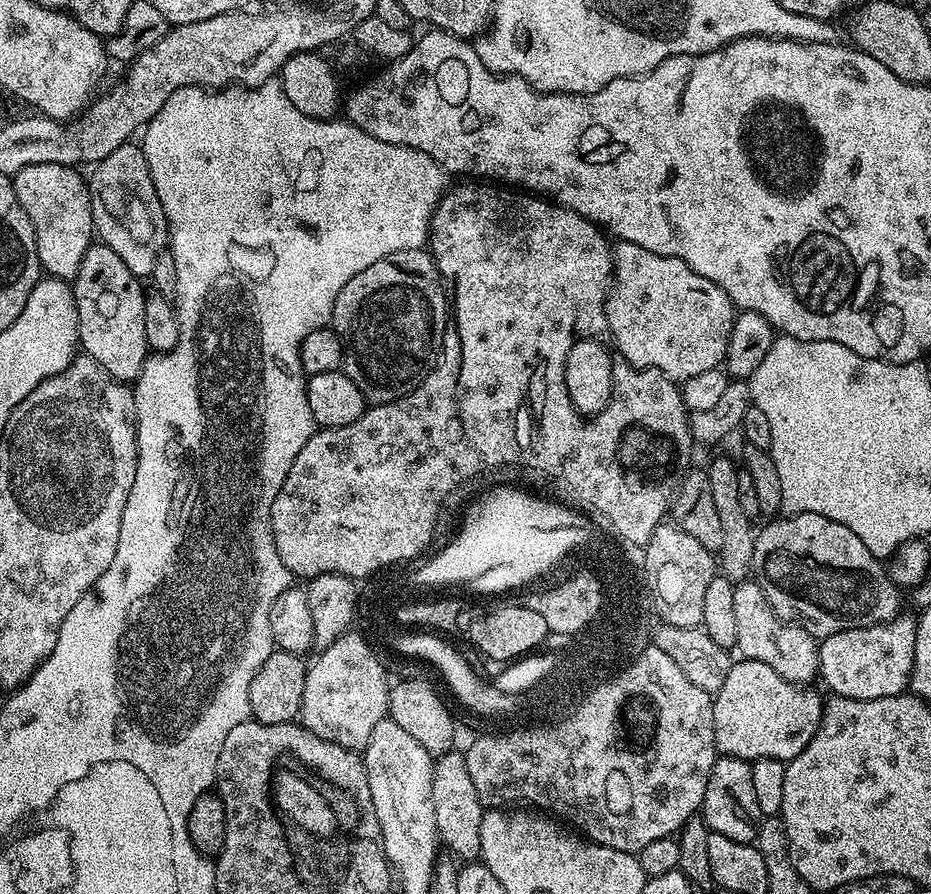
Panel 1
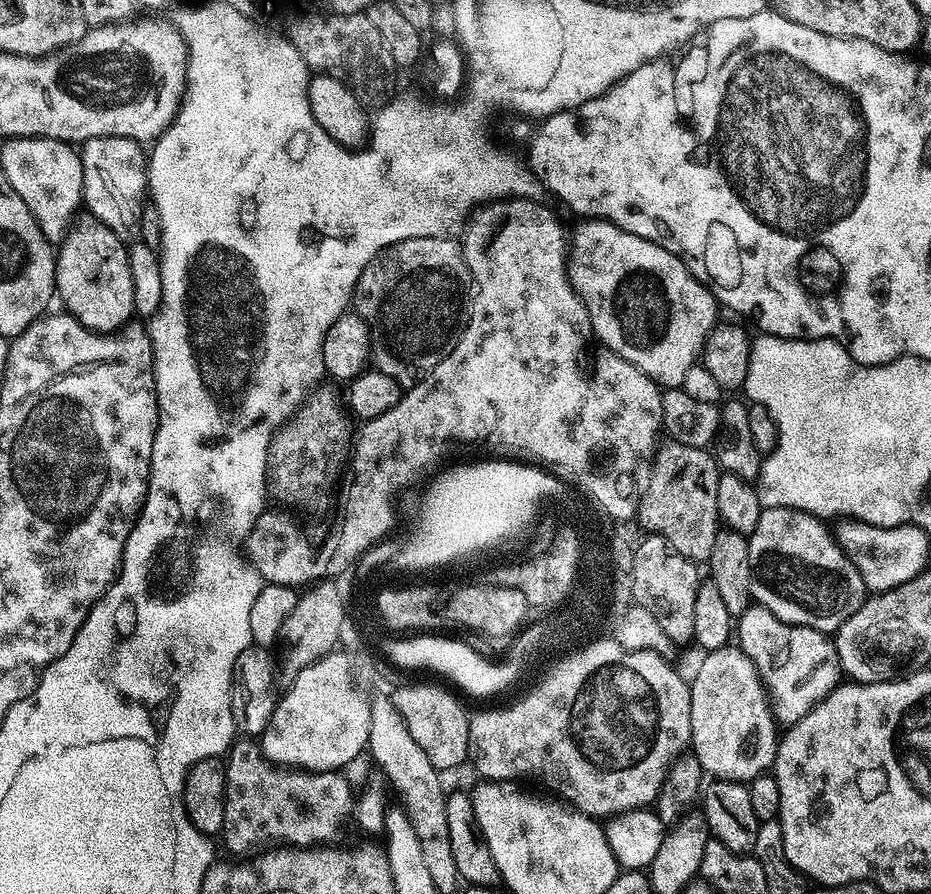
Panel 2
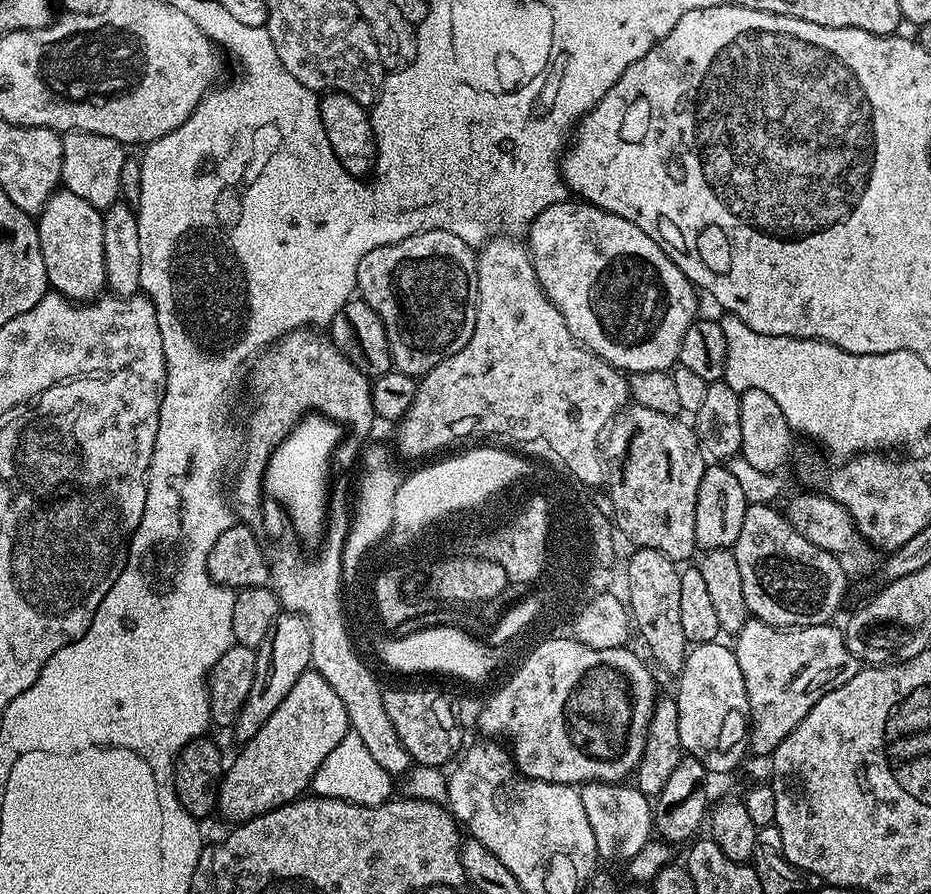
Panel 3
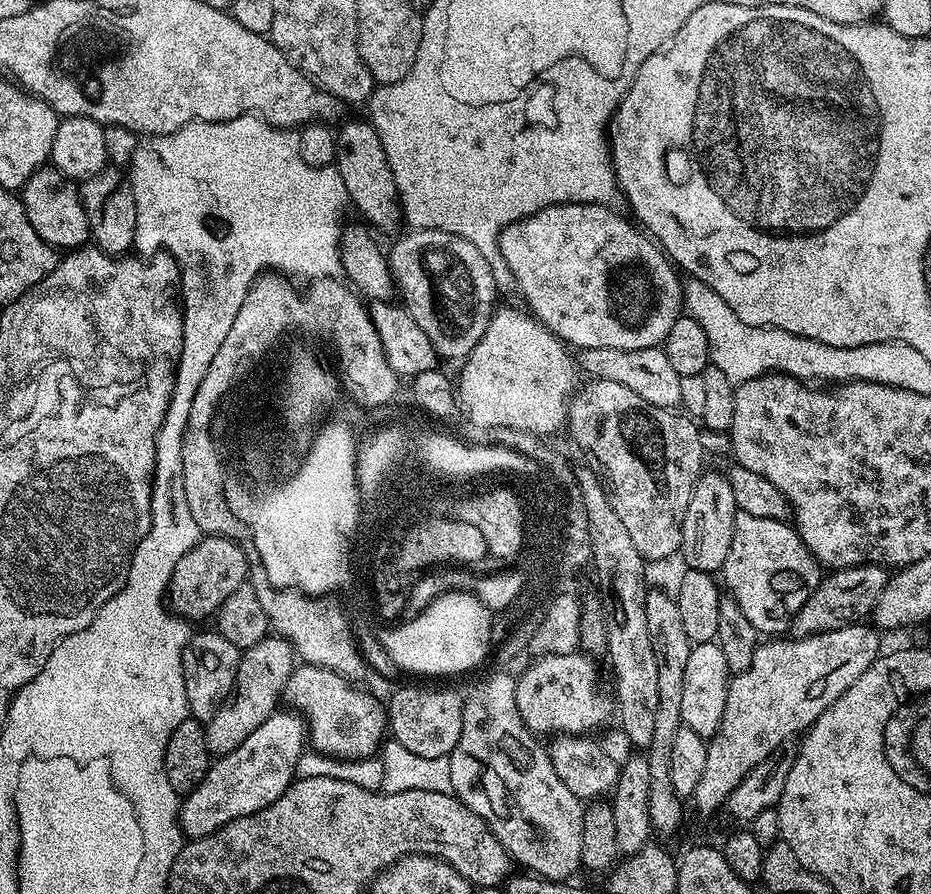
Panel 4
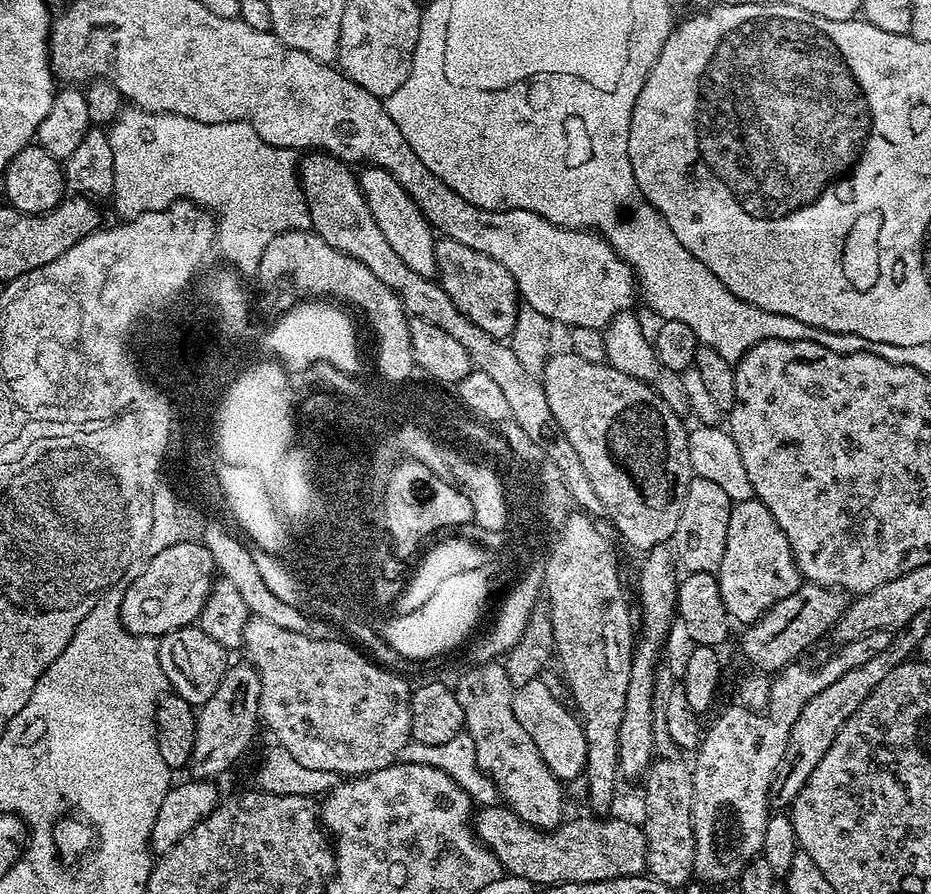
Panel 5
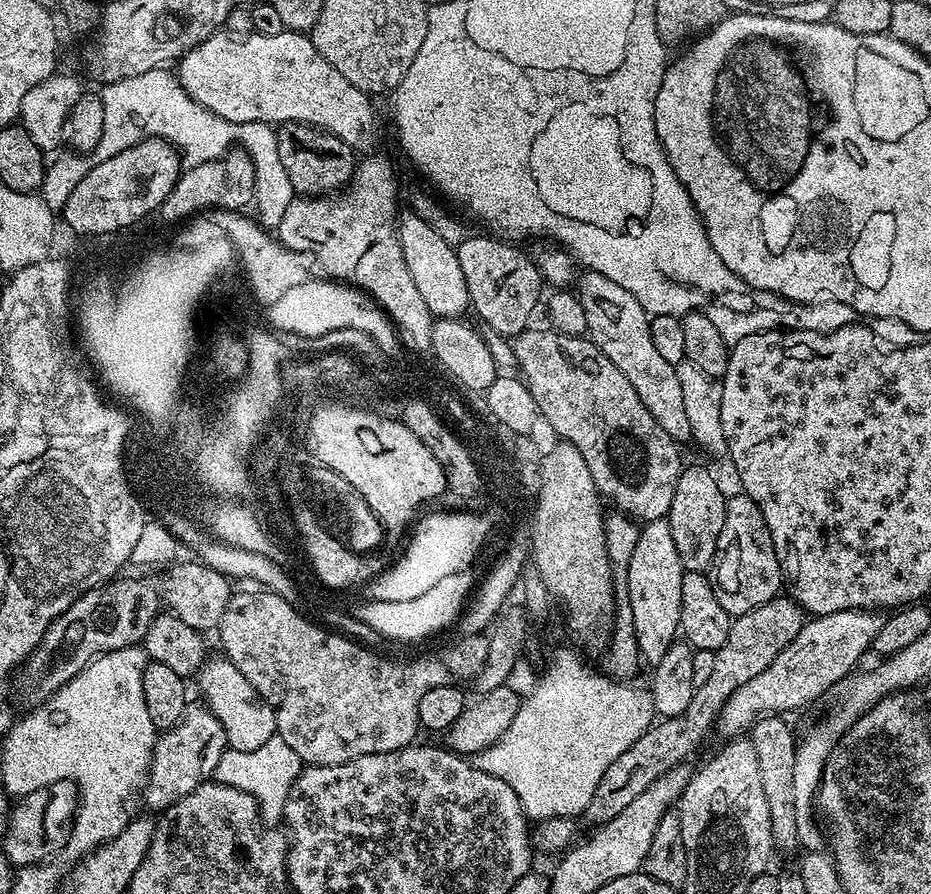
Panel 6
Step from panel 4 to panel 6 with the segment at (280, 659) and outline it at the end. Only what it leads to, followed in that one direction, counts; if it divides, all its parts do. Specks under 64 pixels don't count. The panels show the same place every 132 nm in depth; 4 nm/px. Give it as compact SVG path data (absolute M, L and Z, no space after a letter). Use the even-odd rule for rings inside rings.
M190 702L182 718L173 728L163 729L156 737L152 751L152 767L142 789L142 800L152 808L163 810L174 802L186 798L190 790L199 784L211 781L216 774L218 758L228 748L228 735L222 728L222 722L203 702Z

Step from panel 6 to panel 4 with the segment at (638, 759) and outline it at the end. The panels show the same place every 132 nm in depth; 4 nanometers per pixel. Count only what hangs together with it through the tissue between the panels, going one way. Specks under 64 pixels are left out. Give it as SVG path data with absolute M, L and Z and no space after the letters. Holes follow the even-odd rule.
M861 564L858 567L839 568L825 575L814 594L803 603L801 610L792 618L790 634L793 639L812 636L842 628L867 617L877 604L879 594L888 585L889 571L883 565Z

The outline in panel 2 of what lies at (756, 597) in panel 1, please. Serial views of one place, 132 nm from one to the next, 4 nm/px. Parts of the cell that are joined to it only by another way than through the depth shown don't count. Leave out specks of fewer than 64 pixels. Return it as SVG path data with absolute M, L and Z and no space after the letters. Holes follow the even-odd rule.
M749 603L747 610L735 621L734 636L739 648L754 662L775 719L781 725L797 724L817 702L826 698L826 694L833 692L836 685L841 683L836 646L825 633L782 622L761 604Z

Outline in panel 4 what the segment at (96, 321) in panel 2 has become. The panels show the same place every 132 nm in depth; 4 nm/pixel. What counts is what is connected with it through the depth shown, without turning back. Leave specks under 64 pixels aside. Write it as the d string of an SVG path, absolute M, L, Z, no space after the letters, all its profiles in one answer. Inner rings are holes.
M45 166L36 171L35 176L28 179L22 189L22 199L28 209L28 221L46 243L57 250L75 250L85 247L87 238L93 231L93 221L84 217L84 204L77 185L61 176L55 166Z

